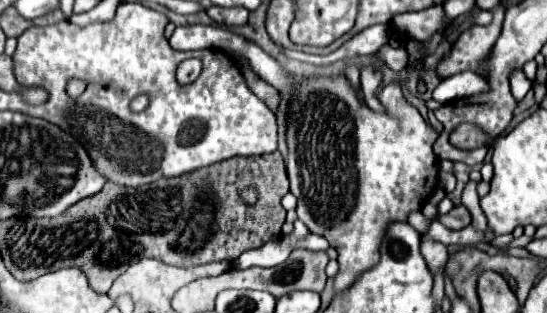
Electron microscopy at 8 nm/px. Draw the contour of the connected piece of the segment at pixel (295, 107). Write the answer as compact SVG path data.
M180 26L170 36L170 46L174 50L202 50L202 48L220 48L234 50L244 56L252 70L280 90L282 98L288 98L288 118L286 118L286 146L288 146L288 178L290 192L298 198L298 218L310 228L310 232L324 236L332 248L338 250L340 272L334 276L334 292L346 292L364 272L374 268L380 260L380 242L386 230L386 222L406 220L410 210L422 208L428 196L438 186L438 168L432 144L436 140L436 130L424 122L420 112L404 98L398 82L386 84L378 100L386 112L372 112L364 104L344 74L334 76L314 76L296 80L294 74L286 72L284 66L264 52L254 40L248 40L236 32L230 32L222 26Z

